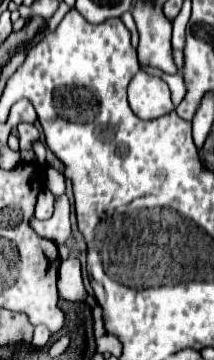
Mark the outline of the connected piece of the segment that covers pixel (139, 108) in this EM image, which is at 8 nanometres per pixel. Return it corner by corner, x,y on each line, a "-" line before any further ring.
142,70
128,84
128,102
132,112
144,120
160,118
174,110
166,82

